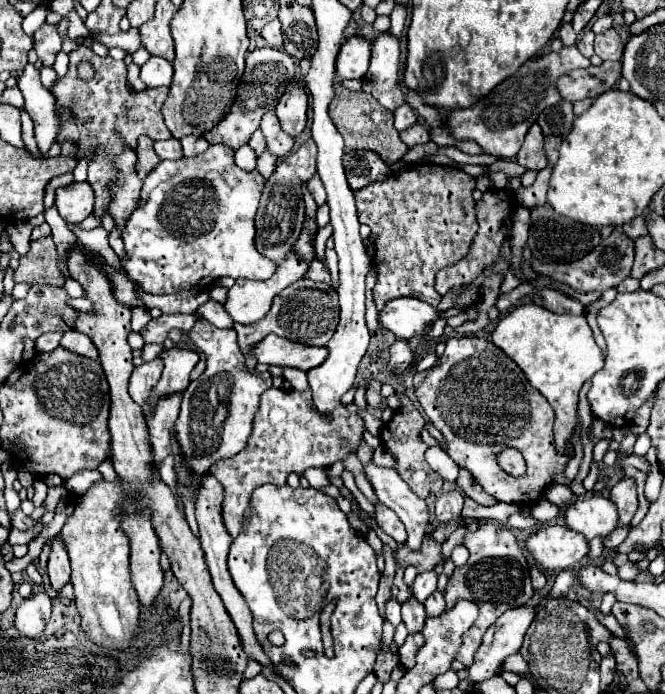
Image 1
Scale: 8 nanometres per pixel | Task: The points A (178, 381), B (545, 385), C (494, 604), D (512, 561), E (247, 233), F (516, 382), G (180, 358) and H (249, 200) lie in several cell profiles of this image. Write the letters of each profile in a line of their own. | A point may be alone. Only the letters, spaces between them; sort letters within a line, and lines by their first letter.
A G
B
C D
E H
F

